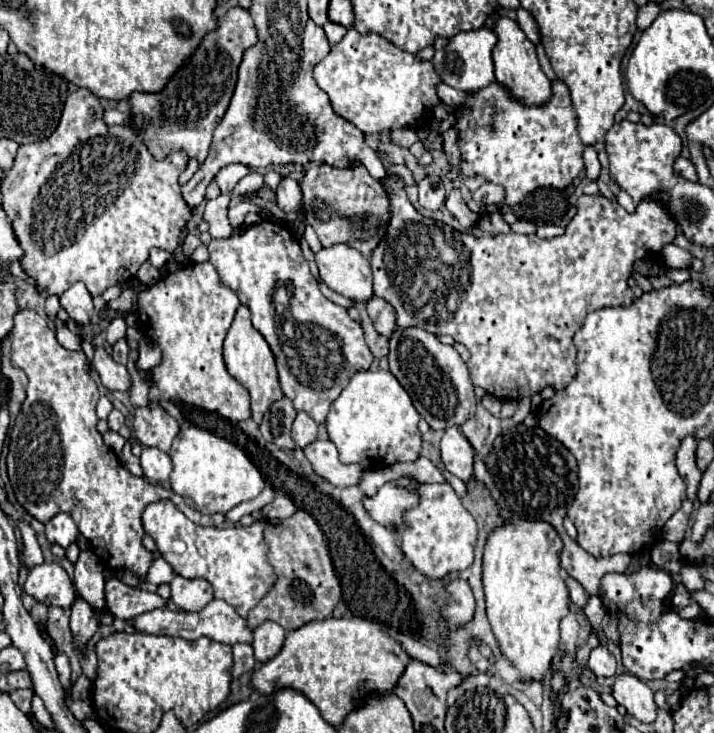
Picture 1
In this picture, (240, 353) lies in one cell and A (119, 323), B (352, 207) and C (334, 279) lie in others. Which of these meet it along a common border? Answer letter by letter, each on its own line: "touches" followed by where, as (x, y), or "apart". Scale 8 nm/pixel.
A: apart
B: apart
C: apart

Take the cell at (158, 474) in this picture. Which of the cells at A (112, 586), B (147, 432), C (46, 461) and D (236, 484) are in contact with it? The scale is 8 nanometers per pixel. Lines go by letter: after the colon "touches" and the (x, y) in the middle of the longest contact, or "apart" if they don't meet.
A: apart
B: touches (157, 448)
C: touches (152, 482)
D: touches (172, 465)

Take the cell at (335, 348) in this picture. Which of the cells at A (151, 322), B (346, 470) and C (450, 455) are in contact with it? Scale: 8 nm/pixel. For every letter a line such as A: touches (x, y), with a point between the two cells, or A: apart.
A: touches (224, 283)
B: apart
C: apart

